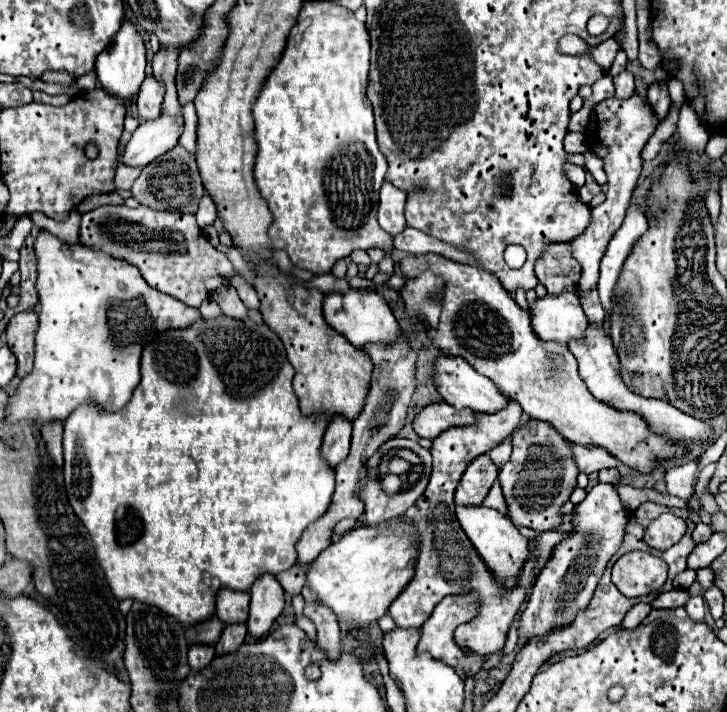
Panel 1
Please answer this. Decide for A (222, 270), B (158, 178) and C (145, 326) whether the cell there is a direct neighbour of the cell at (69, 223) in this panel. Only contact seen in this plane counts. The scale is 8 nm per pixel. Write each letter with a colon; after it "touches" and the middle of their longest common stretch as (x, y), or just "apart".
A: touches (79, 227)
B: apart
C: touches (58, 237)

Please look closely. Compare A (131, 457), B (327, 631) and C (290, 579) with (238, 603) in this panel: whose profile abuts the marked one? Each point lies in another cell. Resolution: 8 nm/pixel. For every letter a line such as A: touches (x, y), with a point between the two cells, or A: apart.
A: touches (228, 589)
B: apart
C: apart

